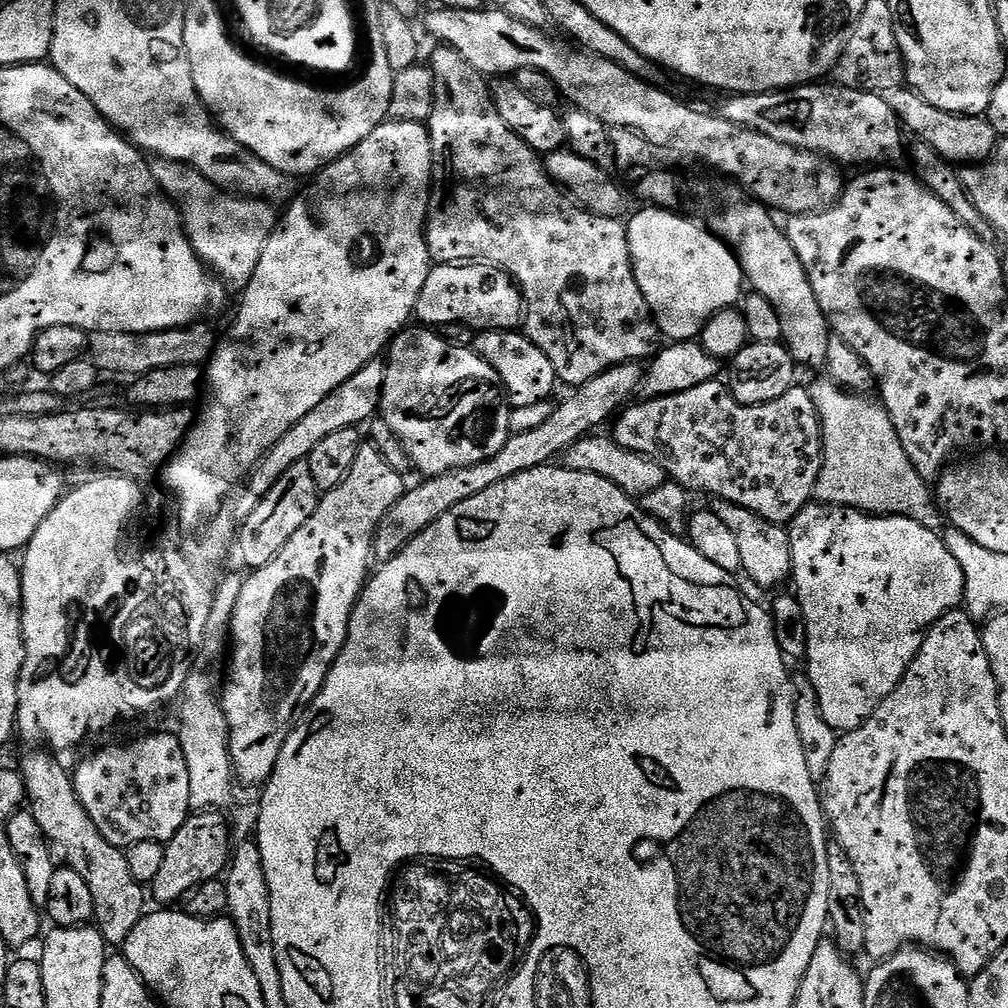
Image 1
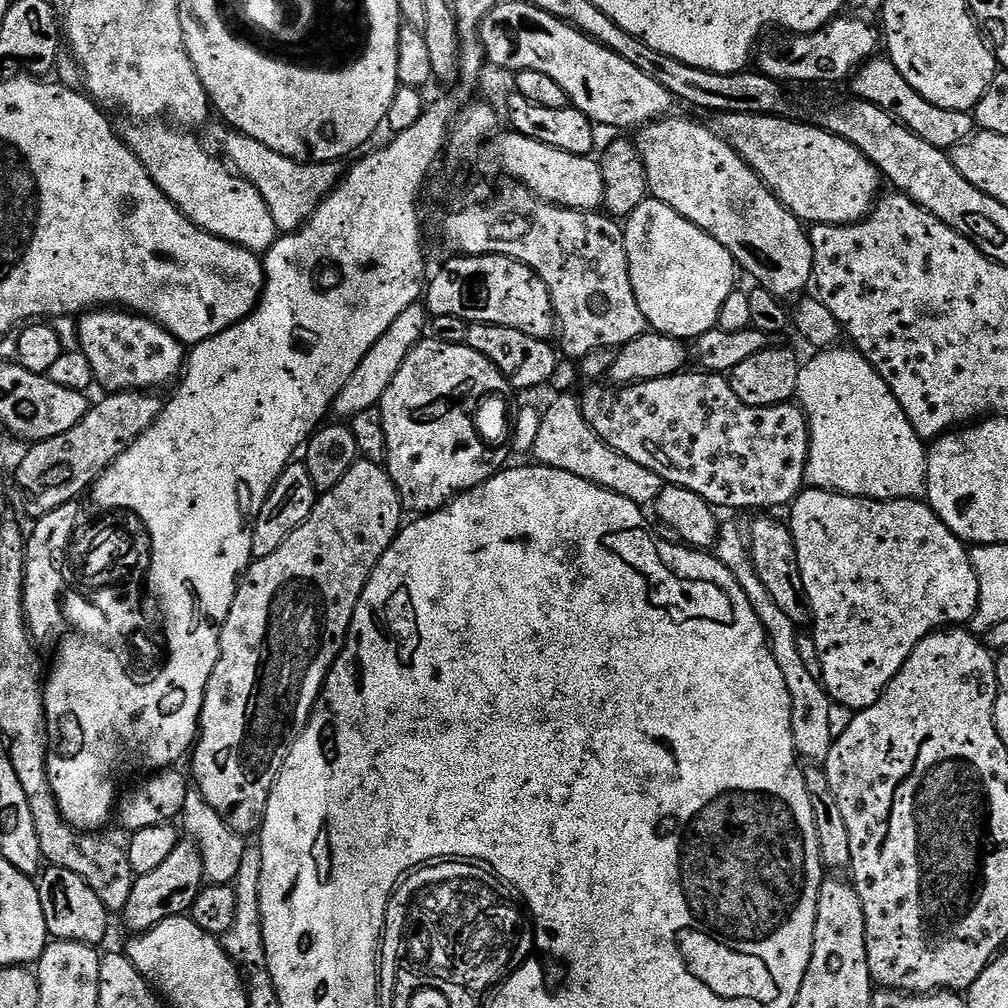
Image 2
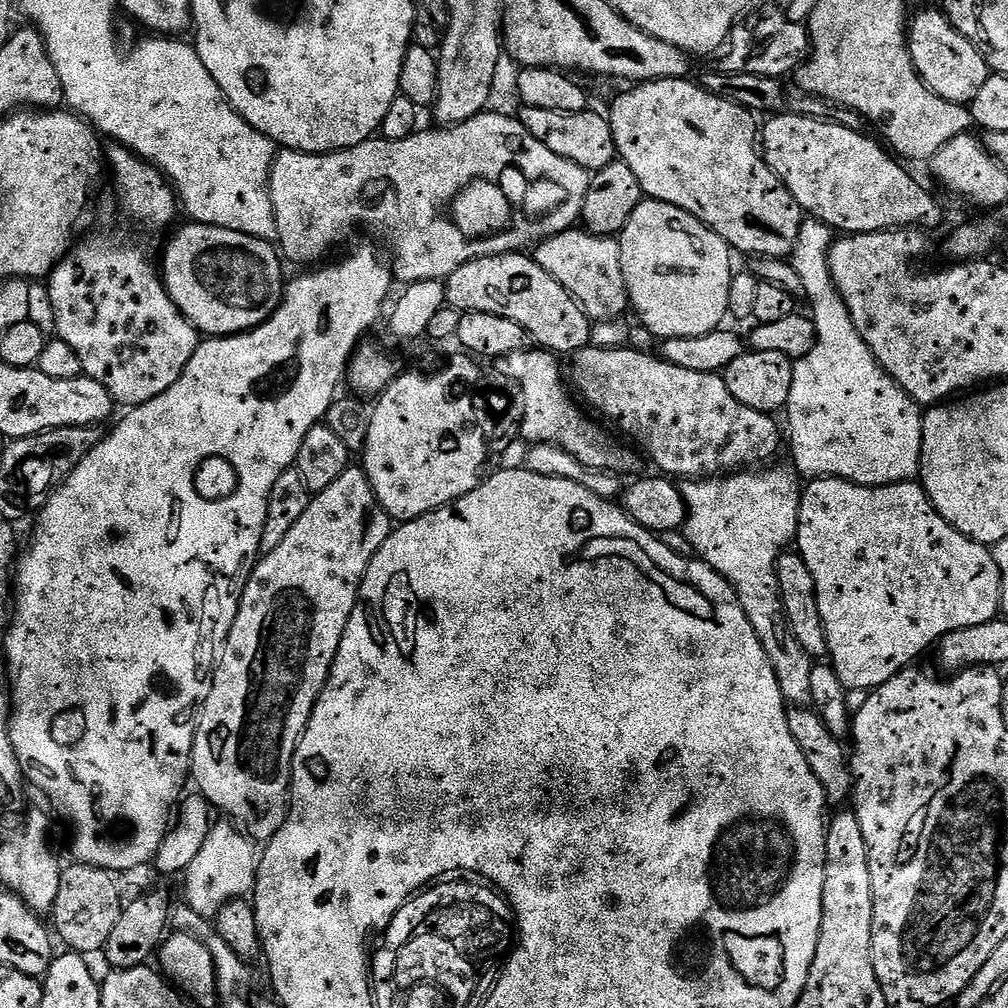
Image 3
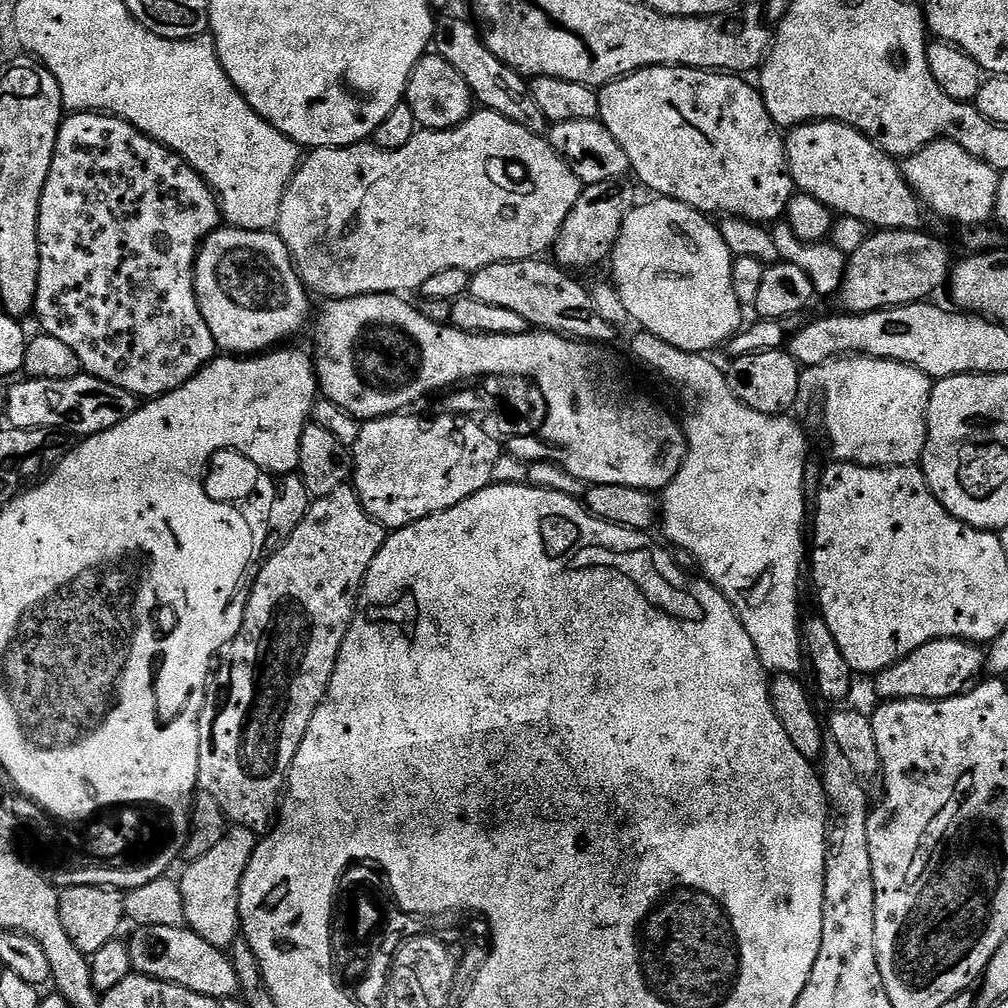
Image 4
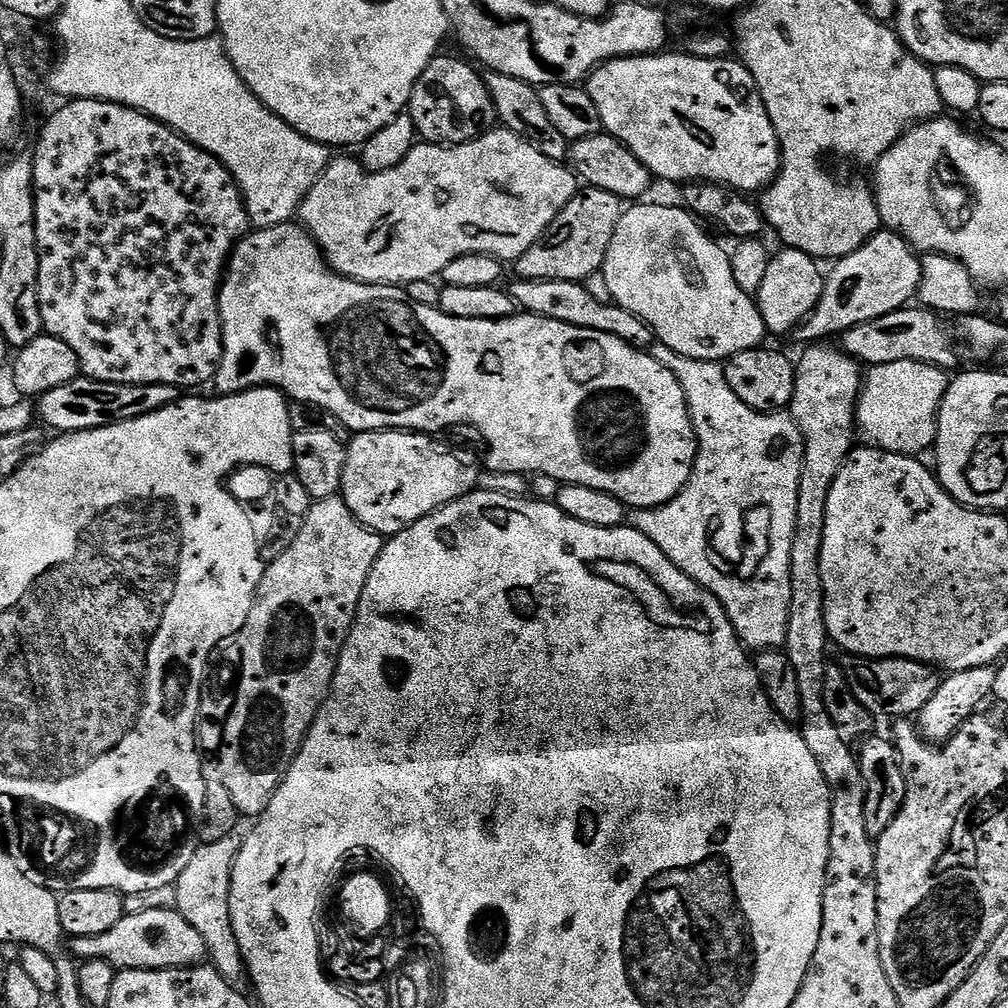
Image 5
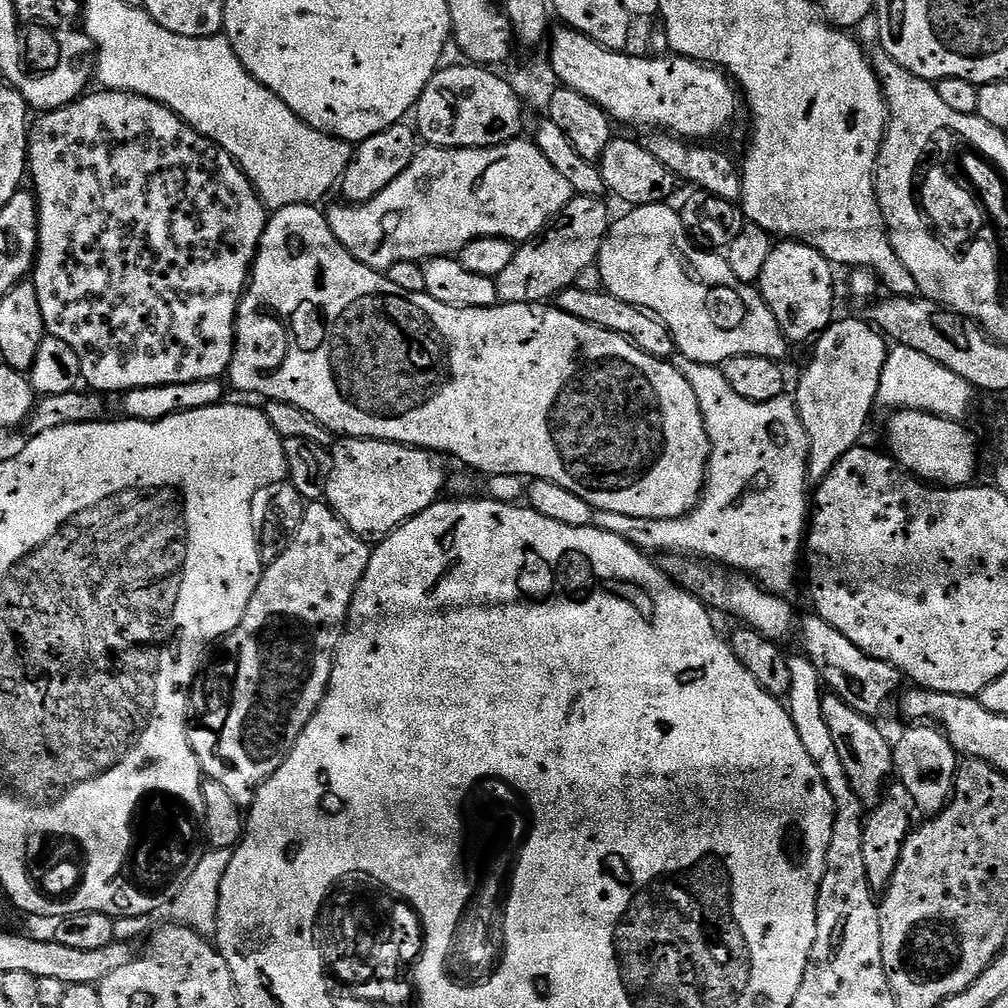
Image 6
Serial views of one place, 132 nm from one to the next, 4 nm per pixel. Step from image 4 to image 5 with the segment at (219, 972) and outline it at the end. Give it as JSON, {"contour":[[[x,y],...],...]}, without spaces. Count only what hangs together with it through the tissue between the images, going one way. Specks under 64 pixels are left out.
{"contour":[[[152,908],[149,912],[136,912],[133,916],[132,913],[125,914],[122,922],[118,922],[114,930],[110,930],[104,936],[93,936],[90,947],[96,955],[93,957],[103,958],[112,965],[113,969],[129,968],[132,972],[164,972],[167,968],[183,970],[199,965],[208,954],[208,947],[202,942],[202,936],[198,934],[198,930],[194,930],[179,912],[175,910],[167,912],[164,908]]]}

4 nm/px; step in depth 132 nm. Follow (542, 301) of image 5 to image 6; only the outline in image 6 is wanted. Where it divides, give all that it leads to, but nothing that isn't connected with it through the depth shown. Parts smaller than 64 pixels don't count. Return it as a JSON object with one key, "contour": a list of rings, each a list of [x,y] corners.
{"contour":[[[573,286],[558,293],[554,297],[554,304],[555,307],[562,309],[562,311],[574,318],[582,318],[582,322],[590,322],[594,326],[605,328],[614,334],[626,337],[631,344],[638,346],[638,350],[642,350],[654,358],[668,360],[677,355],[672,332],[660,319],[644,308],[634,306],[630,302],[622,302],[622,298],[614,298],[609,292],[603,290],[599,292],[578,290]]]}

